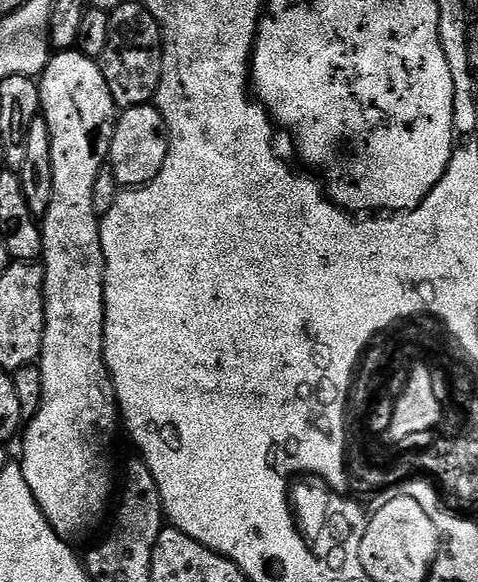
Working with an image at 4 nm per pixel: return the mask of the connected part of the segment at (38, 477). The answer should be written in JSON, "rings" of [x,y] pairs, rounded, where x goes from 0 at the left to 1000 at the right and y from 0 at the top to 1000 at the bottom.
{"rings":[[[161,84],[115,91],[98,105],[96,120],[84,129],[79,156],[88,167],[84,196],[86,201],[96,204],[100,227],[109,241],[109,316],[113,318],[113,335],[94,375],[86,376],[84,381],[88,390],[88,442],[84,450],[96,467],[96,562],[92,564],[92,591],[88,593],[84,617],[84,634],[92,653],[92,680],[75,715],[52,727],[50,744],[42,753],[42,761],[46,759],[42,799],[50,811],[50,825],[59,825],[59,838],[67,838],[67,852],[75,852],[75,866],[92,880],[100,900],[109,900],[109,907],[128,924],[157,928],[155,924],[172,924],[178,918],[192,916],[211,900],[213,888],[222,883],[222,861],[228,859],[230,847],[238,842],[238,801],[230,796],[230,758],[236,756],[238,744],[251,739],[251,706],[247,684],[238,679],[238,655],[230,651],[230,636],[222,629],[222,598],[218,595],[222,448],[218,447],[213,414],[209,412],[209,369],[197,363],[197,352],[192,351],[192,323],[201,316],[201,302],[224,284],[234,234],[238,232],[238,215],[247,210],[251,191],[238,180],[234,158],[226,158],[226,137],[218,137],[211,112],[199,101],[184,98],[184,95],[165,89]]]}

